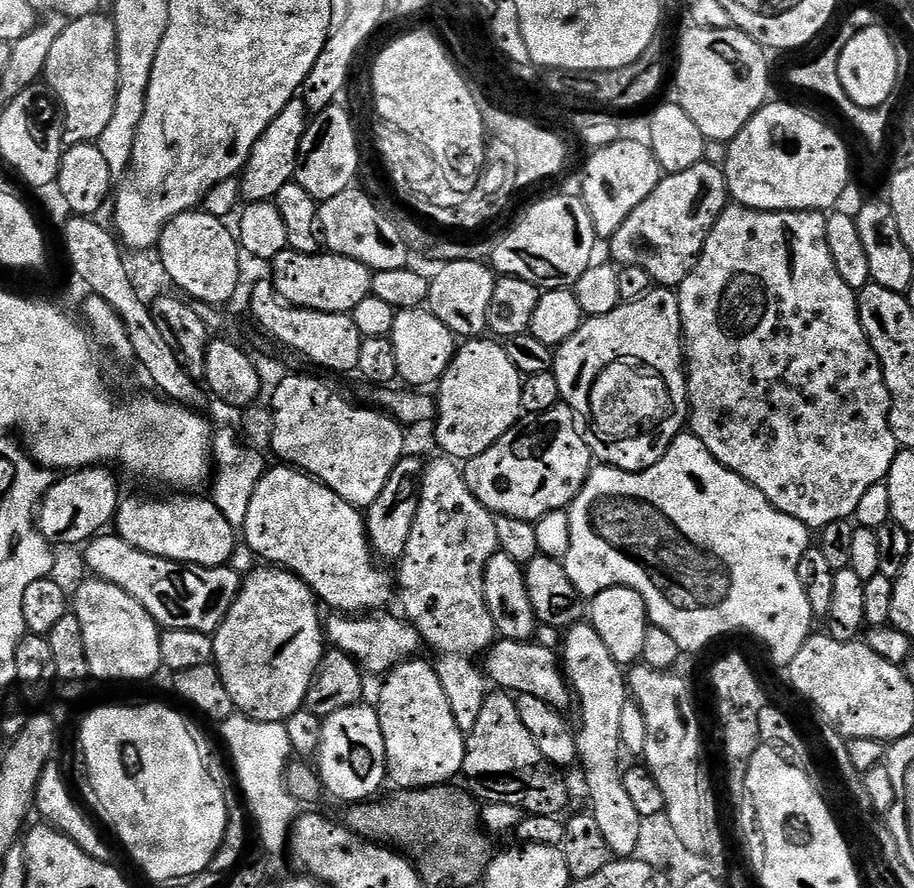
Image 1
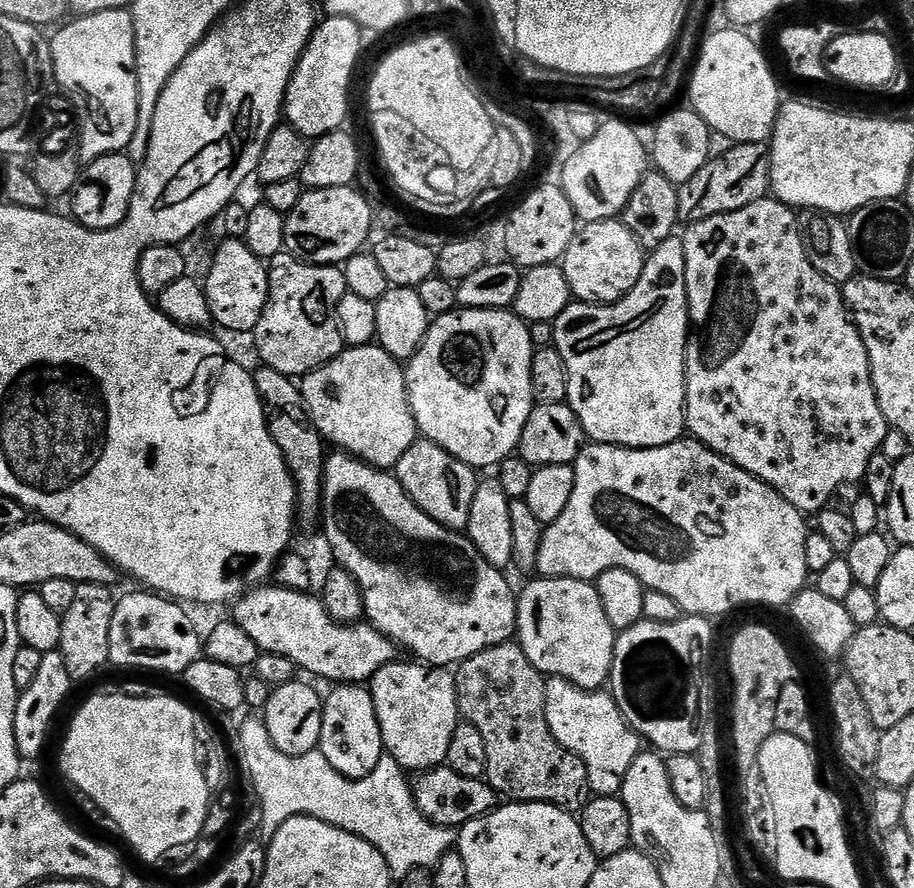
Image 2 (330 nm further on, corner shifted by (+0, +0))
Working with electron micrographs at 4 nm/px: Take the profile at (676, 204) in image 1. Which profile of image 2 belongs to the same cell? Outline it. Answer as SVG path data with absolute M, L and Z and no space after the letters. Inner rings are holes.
M732 144L729 149L725 156L713 155L708 164L690 178L690 182L679 185L678 217L683 223L685 220L685 225L742 210L742 206L750 206L769 195L772 186L769 149L764 144Z

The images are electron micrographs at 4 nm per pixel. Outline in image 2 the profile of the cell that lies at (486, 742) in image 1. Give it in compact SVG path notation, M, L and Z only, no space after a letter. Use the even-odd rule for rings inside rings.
M518 642L490 646L463 660L455 669L456 697L461 717L482 734L486 780L501 797L512 802L553 804L565 812L579 813L590 796L586 766L554 738L546 722L546 679L526 658Z

